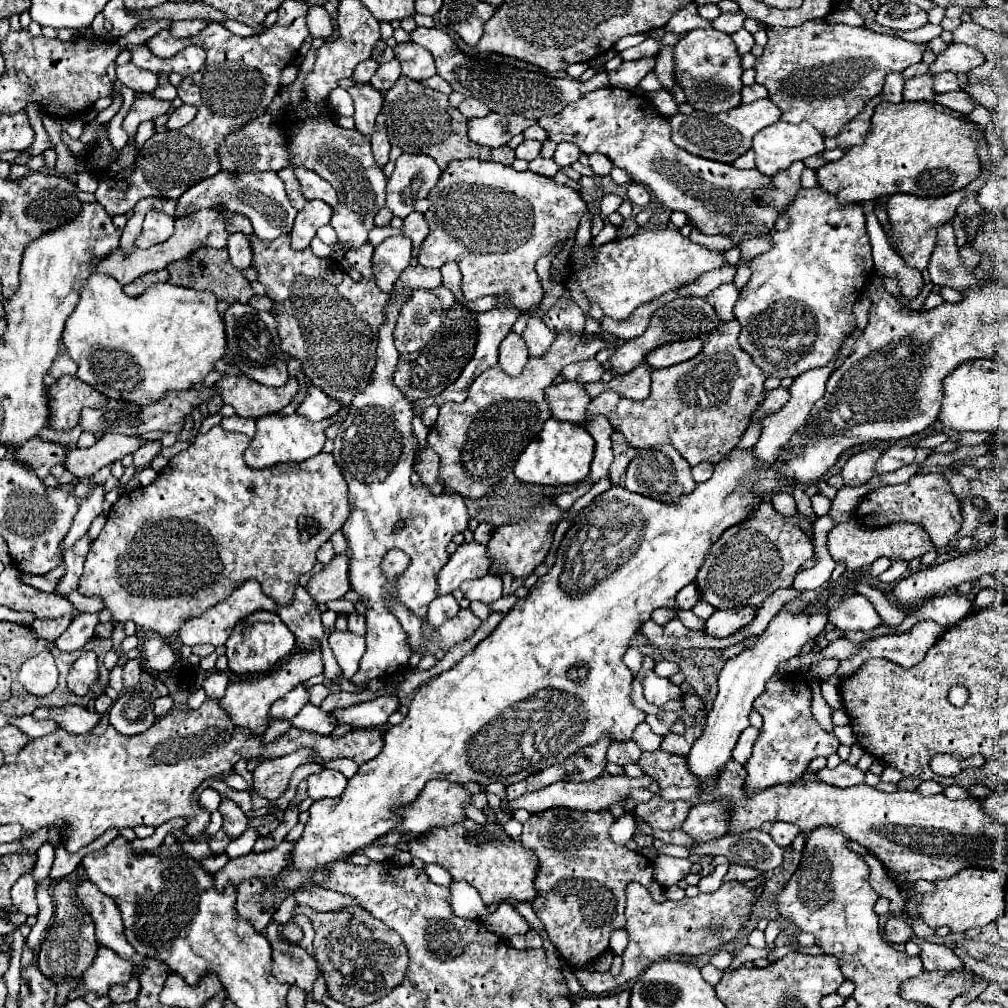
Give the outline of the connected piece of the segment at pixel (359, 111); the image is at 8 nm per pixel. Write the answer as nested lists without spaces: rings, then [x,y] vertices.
[[[349,78],[340,80],[338,84],[341,88],[345,88],[353,98],[355,130],[359,130],[367,140],[371,140],[371,136],[375,132],[375,116],[379,114],[379,110],[383,106],[381,94],[375,88],[371,88],[369,84],[357,86]]]

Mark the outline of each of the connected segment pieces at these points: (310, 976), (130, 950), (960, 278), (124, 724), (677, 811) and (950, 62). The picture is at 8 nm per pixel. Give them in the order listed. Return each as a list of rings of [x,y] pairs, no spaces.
[[[267,926],[265,936],[271,942],[275,956],[275,978],[279,978],[279,982],[299,986],[309,994],[313,990],[313,984],[321,976],[313,956],[309,956],[309,952],[301,946],[281,940],[277,926]]]
[[[93,882],[77,884],[75,892],[95,922],[97,942],[101,946],[111,948],[115,954],[119,954],[121,958],[125,958],[133,966],[143,966],[147,958],[137,954],[135,948],[129,944],[115,900],[105,896]]]
[[[947,222],[947,226],[939,228],[937,246],[929,260],[929,276],[931,276],[933,284],[949,286],[957,292],[981,286],[981,280],[975,278],[975,272],[969,272],[963,266],[959,248],[955,244],[955,234],[951,228],[951,222]]]
[[[127,690],[109,708],[109,724],[125,736],[145,732],[153,722],[153,698],[147,690]]]
[[[653,794],[649,802],[637,804],[633,810],[635,818],[635,834],[643,834],[645,826],[651,826],[655,830],[677,830],[685,822],[689,812],[689,804],[685,800],[667,802],[661,798],[661,794]]]
[[[951,42],[947,46],[945,52],[941,52],[937,56],[937,60],[929,66],[929,72],[931,74],[939,74],[939,72],[969,72],[973,70],[975,66],[983,64],[983,54],[973,48],[973,46],[967,46],[967,44],[955,44]]]

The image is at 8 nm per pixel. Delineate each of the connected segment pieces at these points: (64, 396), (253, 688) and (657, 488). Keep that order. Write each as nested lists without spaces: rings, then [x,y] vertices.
[[[61,376],[51,388],[49,388],[49,406],[51,406],[51,428],[57,430],[69,430],[73,426],[77,426],[79,420],[79,412],[89,406],[89,408],[99,408],[105,406],[107,398],[103,394],[99,394],[93,386],[87,386],[85,382],[81,382],[75,376]]]
[[[313,646],[311,652],[301,652],[291,656],[285,664],[277,666],[275,670],[271,670],[265,676],[259,678],[251,678],[251,680],[237,680],[233,684],[227,686],[225,696],[219,700],[221,708],[227,712],[229,720],[239,726],[239,728],[247,728],[251,736],[261,736],[267,730],[269,724],[269,708],[275,700],[283,698],[289,690],[293,690],[295,686],[303,684],[305,680],[309,680],[311,676],[317,676],[323,672],[323,662],[321,662],[321,648]]]
[[[663,444],[663,446],[653,446],[651,450],[639,450],[639,454],[627,466],[623,486],[631,492],[649,496],[657,502],[675,504],[675,502],[679,502],[679,498],[683,494],[693,492],[697,484],[691,478],[691,466],[687,464],[687,460],[683,456],[679,456],[671,444]]]

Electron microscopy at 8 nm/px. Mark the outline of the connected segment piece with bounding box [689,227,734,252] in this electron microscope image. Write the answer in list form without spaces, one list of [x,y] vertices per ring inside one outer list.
[[[692,227],[690,240],[692,242],[707,246],[711,250],[719,250],[725,252],[734,247],[731,239],[723,235],[704,235],[701,234],[695,227]]]

